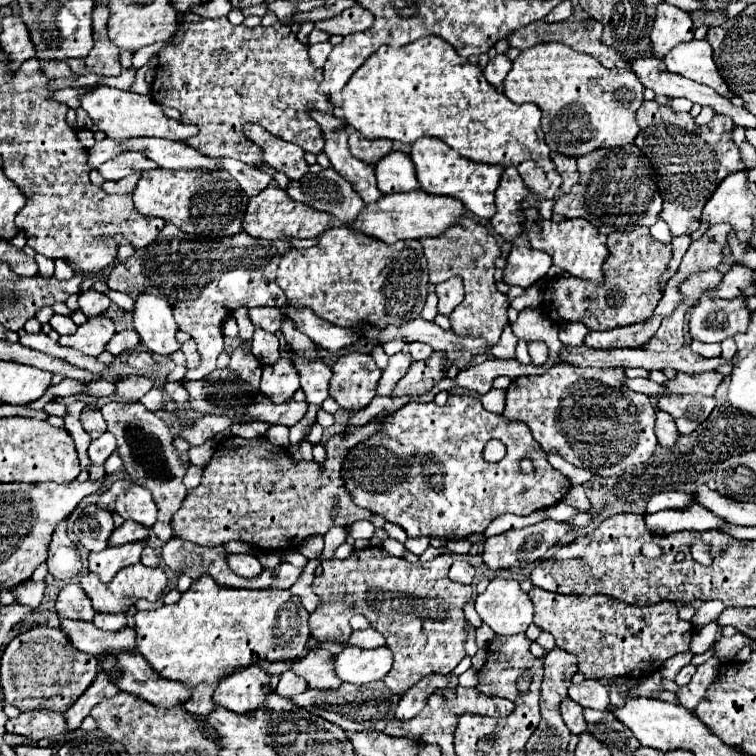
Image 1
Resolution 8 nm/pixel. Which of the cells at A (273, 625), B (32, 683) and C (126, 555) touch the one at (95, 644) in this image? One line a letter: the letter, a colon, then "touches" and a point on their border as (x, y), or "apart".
A: touches (136, 637)
B: touches (73, 644)
C: apart

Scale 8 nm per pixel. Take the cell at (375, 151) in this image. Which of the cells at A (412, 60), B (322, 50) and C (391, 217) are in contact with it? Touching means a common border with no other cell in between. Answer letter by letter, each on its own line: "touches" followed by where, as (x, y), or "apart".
A: touches (367, 136)
B: apart
C: apart

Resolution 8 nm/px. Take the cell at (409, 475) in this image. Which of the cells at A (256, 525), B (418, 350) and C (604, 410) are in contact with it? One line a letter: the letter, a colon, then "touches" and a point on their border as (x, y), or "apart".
A: touches (342, 469)
B: apart
C: touches (529, 431)

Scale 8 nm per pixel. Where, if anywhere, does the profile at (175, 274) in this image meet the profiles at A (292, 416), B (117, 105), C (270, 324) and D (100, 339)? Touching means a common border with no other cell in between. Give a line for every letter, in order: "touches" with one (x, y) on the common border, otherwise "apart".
A: touches (194, 380)
B: apart
C: touches (266, 306)
D: apart

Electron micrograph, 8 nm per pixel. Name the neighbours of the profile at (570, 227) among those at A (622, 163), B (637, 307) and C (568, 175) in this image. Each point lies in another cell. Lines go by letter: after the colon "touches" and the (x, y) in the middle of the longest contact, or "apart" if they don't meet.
A: touches (588, 222)
B: touches (601, 267)
C: apart

